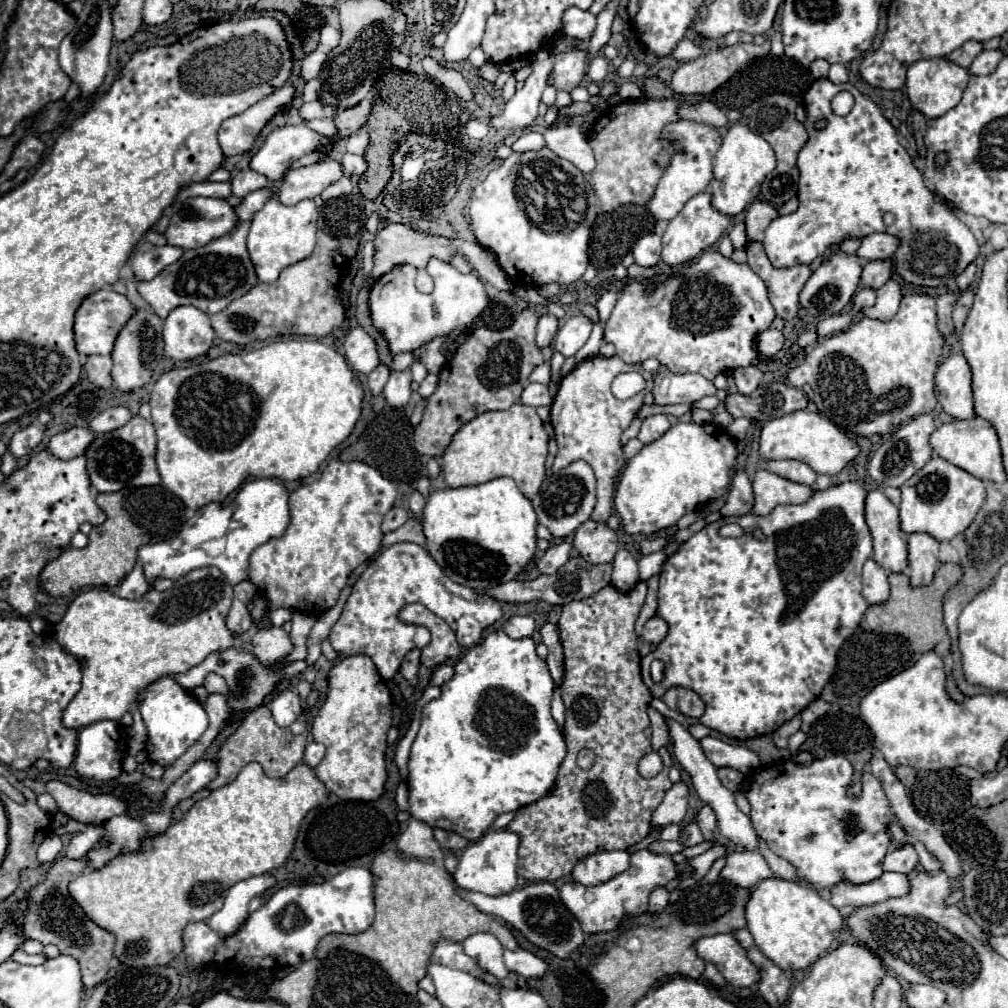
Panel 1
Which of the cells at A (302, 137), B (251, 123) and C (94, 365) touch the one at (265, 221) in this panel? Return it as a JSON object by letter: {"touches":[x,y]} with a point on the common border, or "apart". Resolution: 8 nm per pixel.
{"A":"apart","B":"apart","C":"apart"}

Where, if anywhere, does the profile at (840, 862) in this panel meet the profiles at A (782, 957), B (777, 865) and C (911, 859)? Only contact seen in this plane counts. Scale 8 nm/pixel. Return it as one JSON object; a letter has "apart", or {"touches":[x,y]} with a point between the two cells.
{"A":{"touches":[814,889]},"B":{"touches":[779,856]},"C":{"touches":[883,860]}}

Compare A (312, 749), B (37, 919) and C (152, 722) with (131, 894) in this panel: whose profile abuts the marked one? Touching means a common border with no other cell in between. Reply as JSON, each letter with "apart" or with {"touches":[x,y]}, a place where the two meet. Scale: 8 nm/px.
{"A":{"touches":[307,765]},"B":{"touches":[87,915]},"C":"apart"}

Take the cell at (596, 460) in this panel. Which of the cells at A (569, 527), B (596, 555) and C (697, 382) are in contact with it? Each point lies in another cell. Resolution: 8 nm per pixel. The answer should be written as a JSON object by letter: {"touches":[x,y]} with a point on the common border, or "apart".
{"A":{"touches":[595,479]},"B":{"touches":[597,521]},"C":{"touches":[653,383]}}

